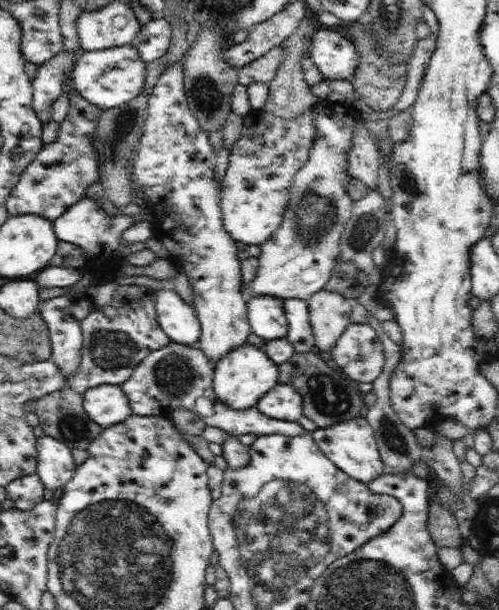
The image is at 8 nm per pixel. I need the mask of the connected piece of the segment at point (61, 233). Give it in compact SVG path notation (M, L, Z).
M84 197L75 205L71 205L65 213L61 214L52 222L56 236L63 241L74 243L77 247L81 247L87 253L87 265L82 269L84 275L94 278L110 277L110 281L115 281L119 275L116 274L117 265L125 260L124 256L120 256L119 243L122 241L122 233L134 224L132 215L119 214L108 215L97 201Z

